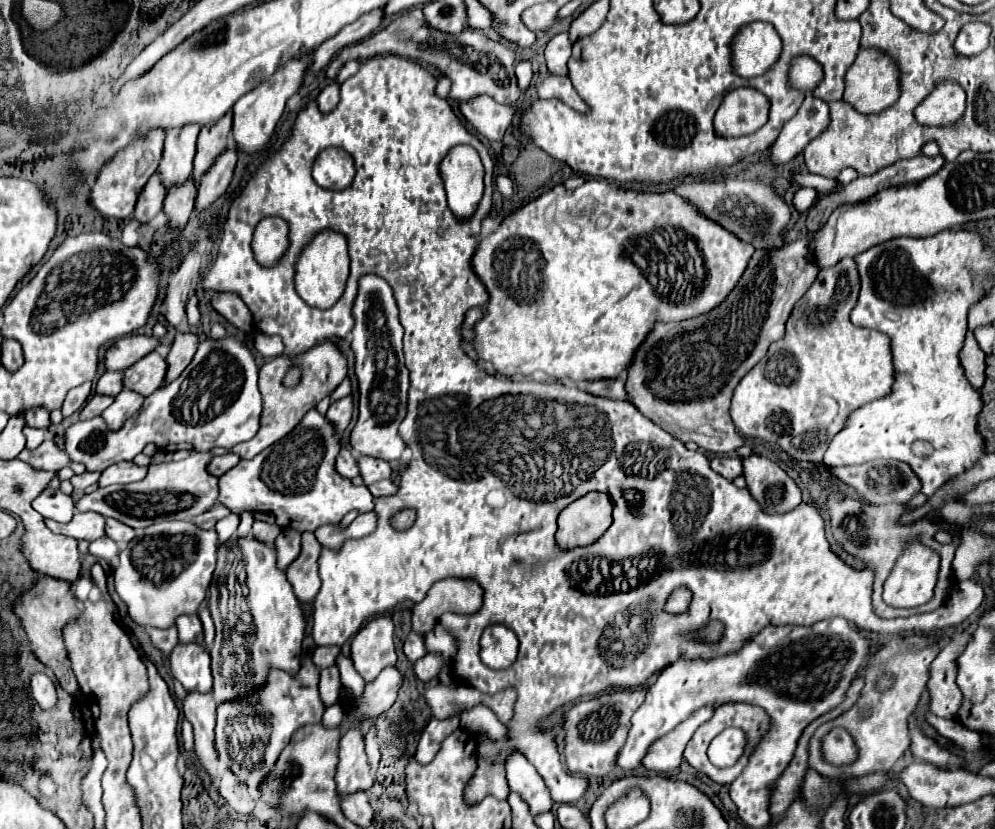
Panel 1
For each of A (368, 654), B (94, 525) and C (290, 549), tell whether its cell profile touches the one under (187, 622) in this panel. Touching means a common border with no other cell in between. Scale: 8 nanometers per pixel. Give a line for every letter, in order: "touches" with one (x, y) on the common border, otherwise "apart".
A: apart
B: apart
C: apart

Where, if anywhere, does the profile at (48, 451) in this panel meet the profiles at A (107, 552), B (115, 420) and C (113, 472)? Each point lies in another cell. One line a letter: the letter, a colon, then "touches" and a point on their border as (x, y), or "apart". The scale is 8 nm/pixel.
A: apart
B: apart
C: apart

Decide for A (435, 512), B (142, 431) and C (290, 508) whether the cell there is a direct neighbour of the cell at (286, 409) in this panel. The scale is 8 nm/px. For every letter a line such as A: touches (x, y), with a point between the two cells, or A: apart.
A: touches (307, 350)
B: touches (260, 413)
C: touches (280, 439)

